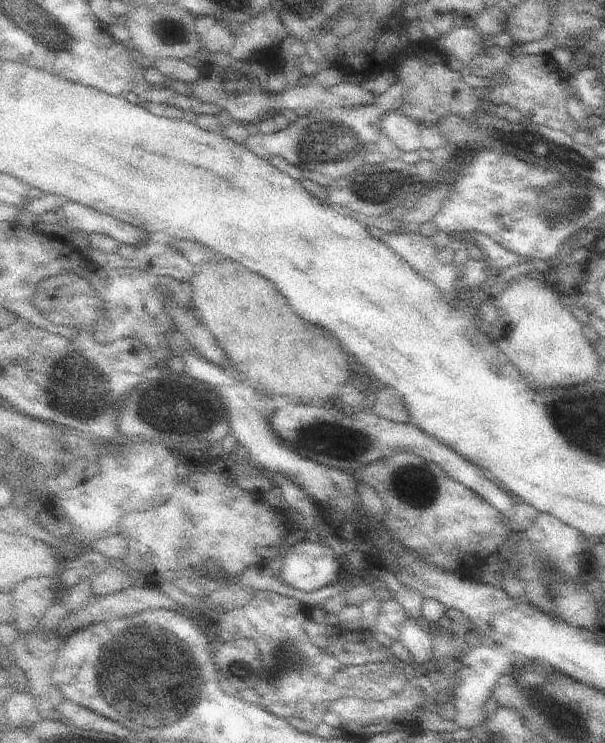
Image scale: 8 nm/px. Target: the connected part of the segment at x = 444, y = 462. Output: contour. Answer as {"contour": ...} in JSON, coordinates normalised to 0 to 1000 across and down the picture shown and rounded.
{"contour":[[[473,544],[464,546],[446,563],[450,576],[460,587],[466,587],[469,595],[483,598],[483,603],[512,619],[522,619],[529,624],[539,624],[545,630],[588,637],[602,624],[615,624],[628,616],[648,616],[655,608],[681,608],[701,619],[714,619],[724,624],[740,641],[764,649],[777,659],[793,665],[803,676],[813,678],[836,700],[843,700],[846,709],[846,694],[850,694],[850,678],[843,673],[843,665],[826,659],[800,641],[800,633],[780,624],[774,616],[760,614],[757,608],[747,608],[747,603],[734,603],[724,598],[724,592],[701,581],[698,576],[678,569],[668,569],[660,561],[651,565],[638,564],[608,555],[602,550],[577,552],[569,546],[550,549],[540,544]]]}

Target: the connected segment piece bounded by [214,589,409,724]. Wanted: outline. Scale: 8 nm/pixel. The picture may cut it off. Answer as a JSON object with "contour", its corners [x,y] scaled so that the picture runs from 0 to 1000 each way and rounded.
{"contour":[[[430,793],[417,798],[417,808],[400,818],[362,818],[354,825],[354,832],[370,832],[360,837],[360,853],[367,861],[407,857],[423,863],[431,878],[433,904],[421,927],[436,956],[474,972],[489,965],[529,974],[537,972],[536,958],[550,942],[569,937],[595,937],[598,942],[605,939],[625,945],[658,937],[668,925],[676,923],[669,904],[650,894],[572,896],[555,883],[516,867],[502,848],[511,829],[493,816],[496,813],[483,805]]]}

